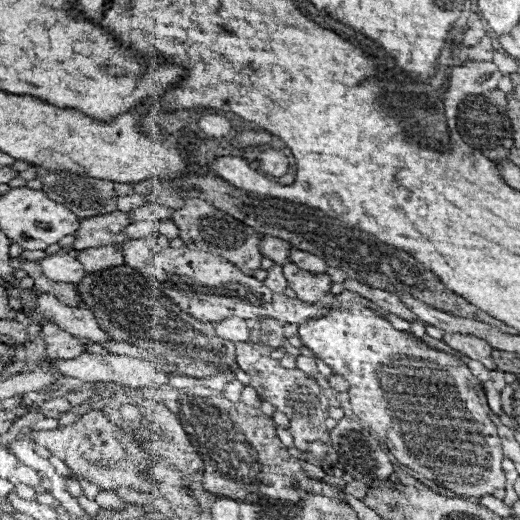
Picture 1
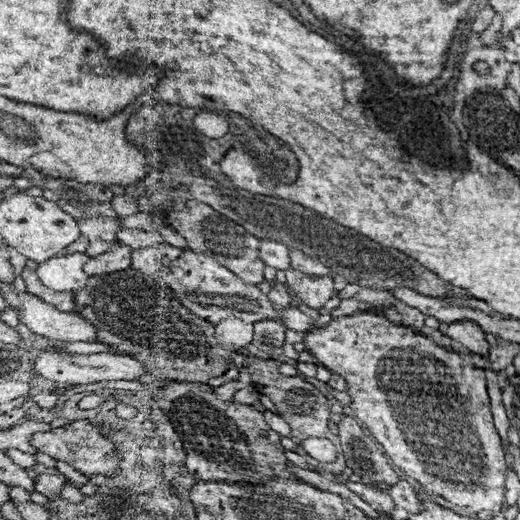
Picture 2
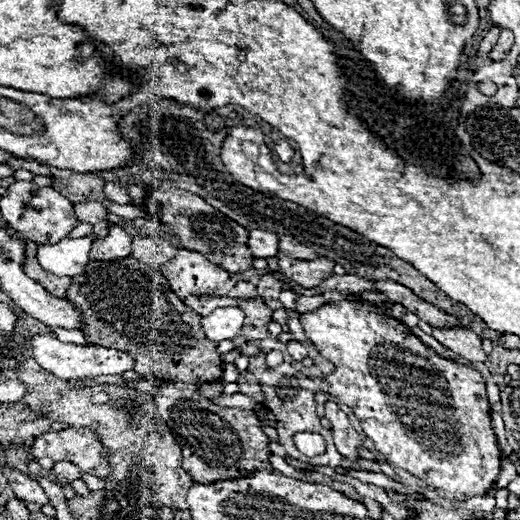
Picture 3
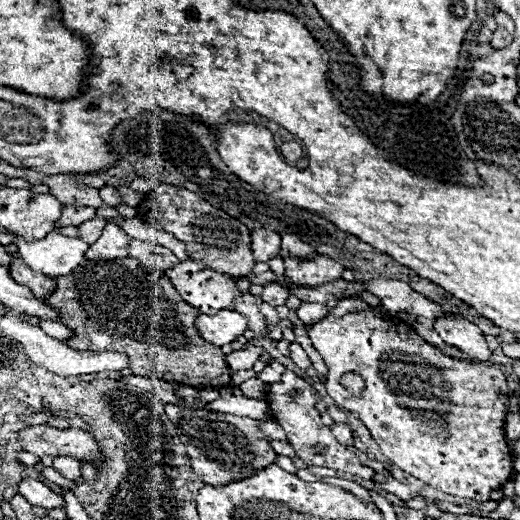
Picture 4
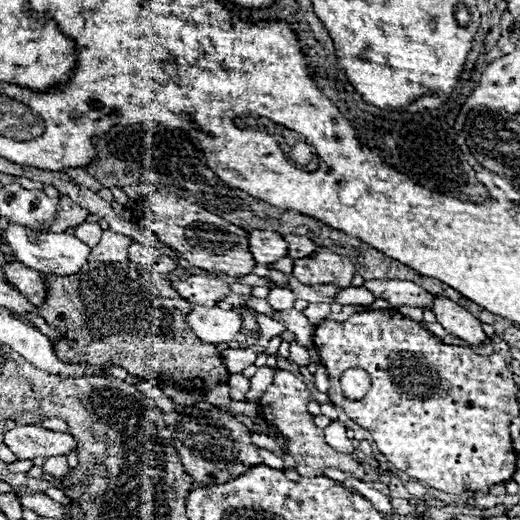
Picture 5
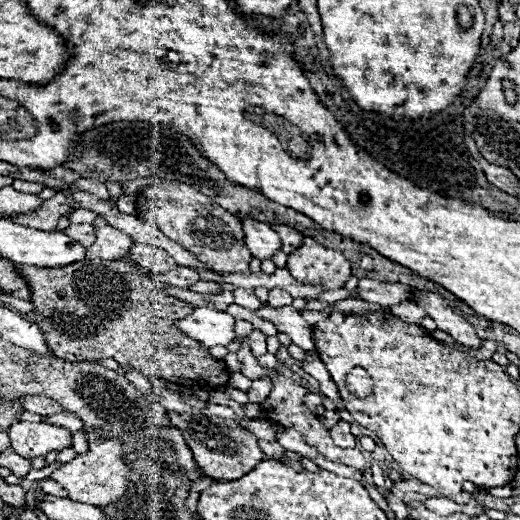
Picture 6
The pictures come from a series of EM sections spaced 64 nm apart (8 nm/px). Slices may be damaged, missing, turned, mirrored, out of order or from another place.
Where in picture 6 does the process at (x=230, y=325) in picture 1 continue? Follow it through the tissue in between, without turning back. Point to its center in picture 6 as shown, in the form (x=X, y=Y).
(x=210, y=326)

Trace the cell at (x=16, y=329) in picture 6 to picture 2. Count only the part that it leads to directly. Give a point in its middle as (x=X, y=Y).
(x=79, y=370)

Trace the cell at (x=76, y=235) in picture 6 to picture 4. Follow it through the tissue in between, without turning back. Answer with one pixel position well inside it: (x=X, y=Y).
(x=90, y=231)

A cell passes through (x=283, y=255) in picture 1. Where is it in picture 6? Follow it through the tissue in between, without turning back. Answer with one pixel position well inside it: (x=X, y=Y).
(x=262, y=241)

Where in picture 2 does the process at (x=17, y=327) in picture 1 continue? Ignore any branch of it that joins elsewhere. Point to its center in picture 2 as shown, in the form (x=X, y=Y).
(x=2, y=332)

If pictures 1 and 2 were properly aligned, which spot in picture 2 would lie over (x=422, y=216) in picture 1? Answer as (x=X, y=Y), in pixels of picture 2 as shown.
(x=428, y=218)

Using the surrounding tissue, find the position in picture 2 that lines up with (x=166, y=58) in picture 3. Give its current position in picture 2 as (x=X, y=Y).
(x=159, y=62)

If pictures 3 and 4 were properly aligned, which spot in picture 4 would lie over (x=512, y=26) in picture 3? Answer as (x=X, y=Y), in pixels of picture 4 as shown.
(x=507, y=15)

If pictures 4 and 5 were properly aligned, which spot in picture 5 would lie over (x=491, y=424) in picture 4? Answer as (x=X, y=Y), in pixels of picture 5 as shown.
(x=491, y=419)

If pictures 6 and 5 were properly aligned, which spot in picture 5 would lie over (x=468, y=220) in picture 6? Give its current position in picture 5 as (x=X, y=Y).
(x=464, y=221)

